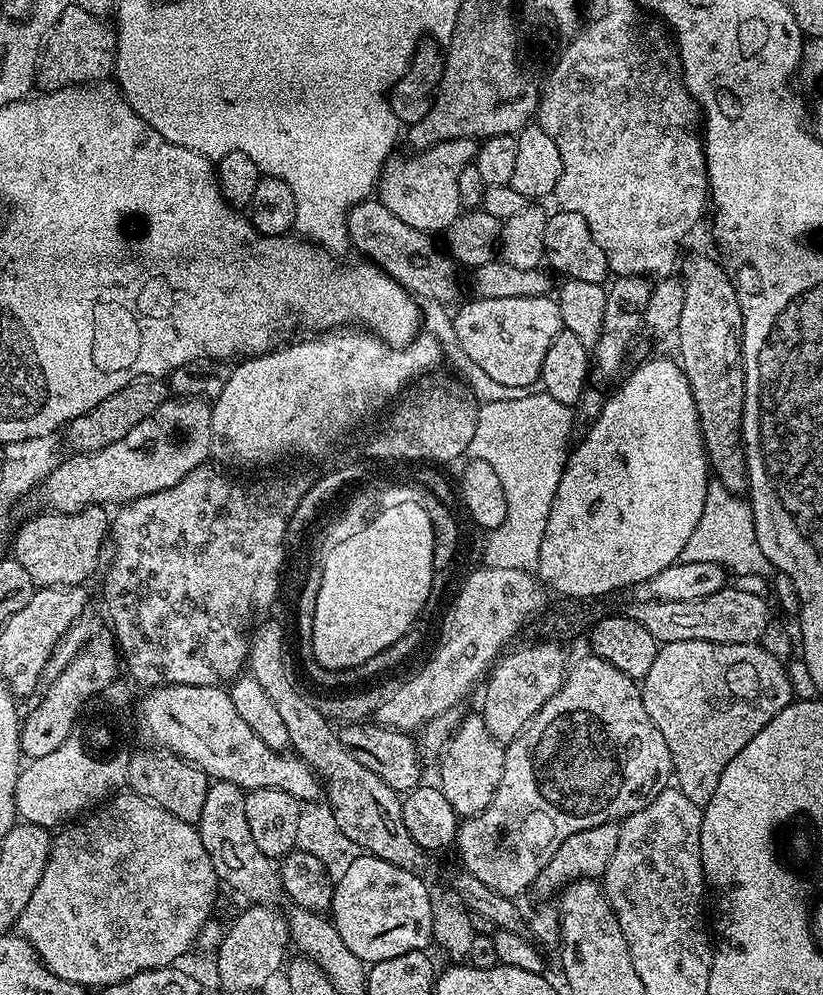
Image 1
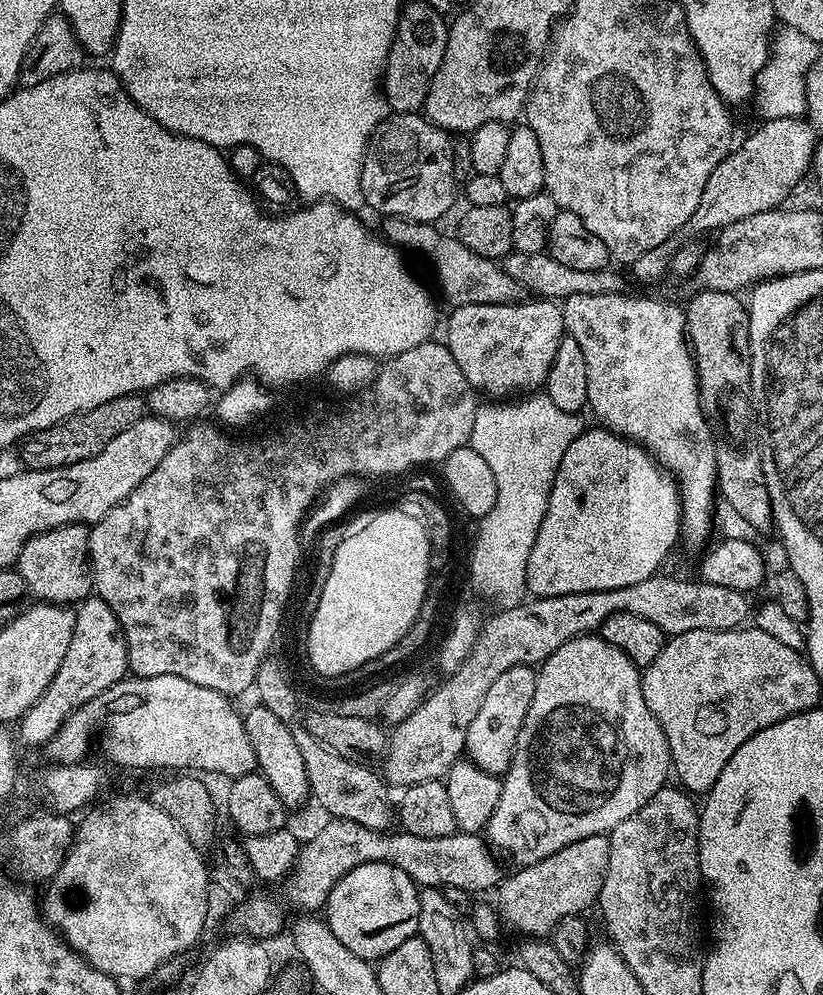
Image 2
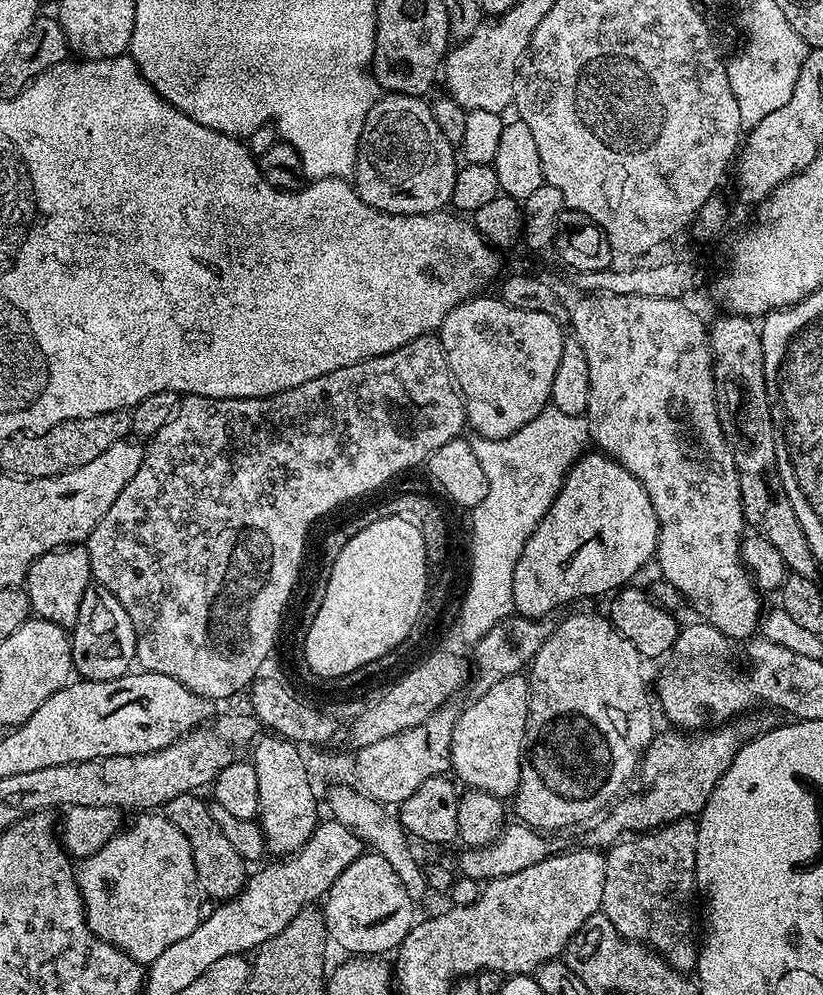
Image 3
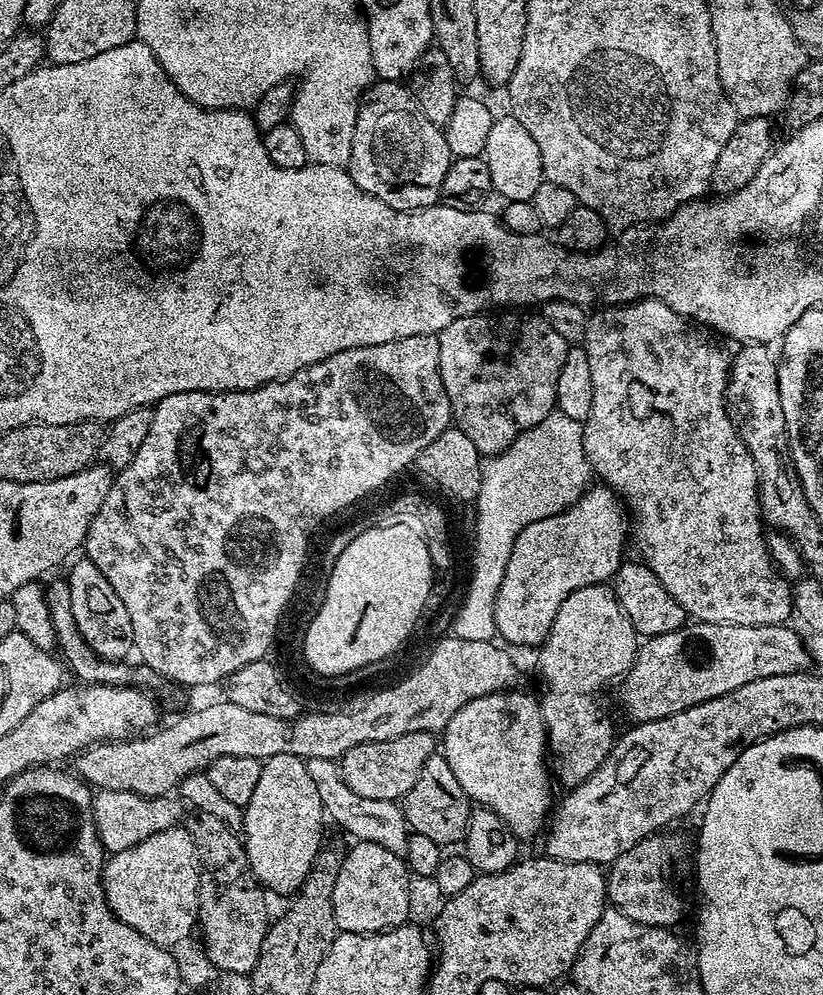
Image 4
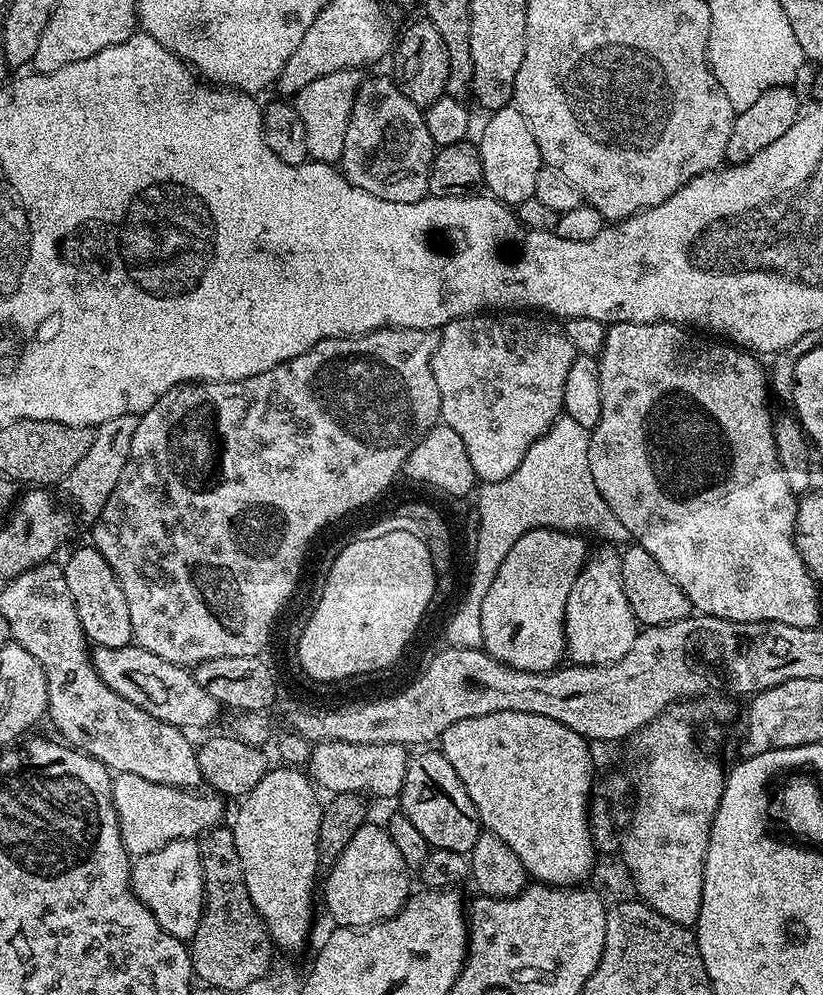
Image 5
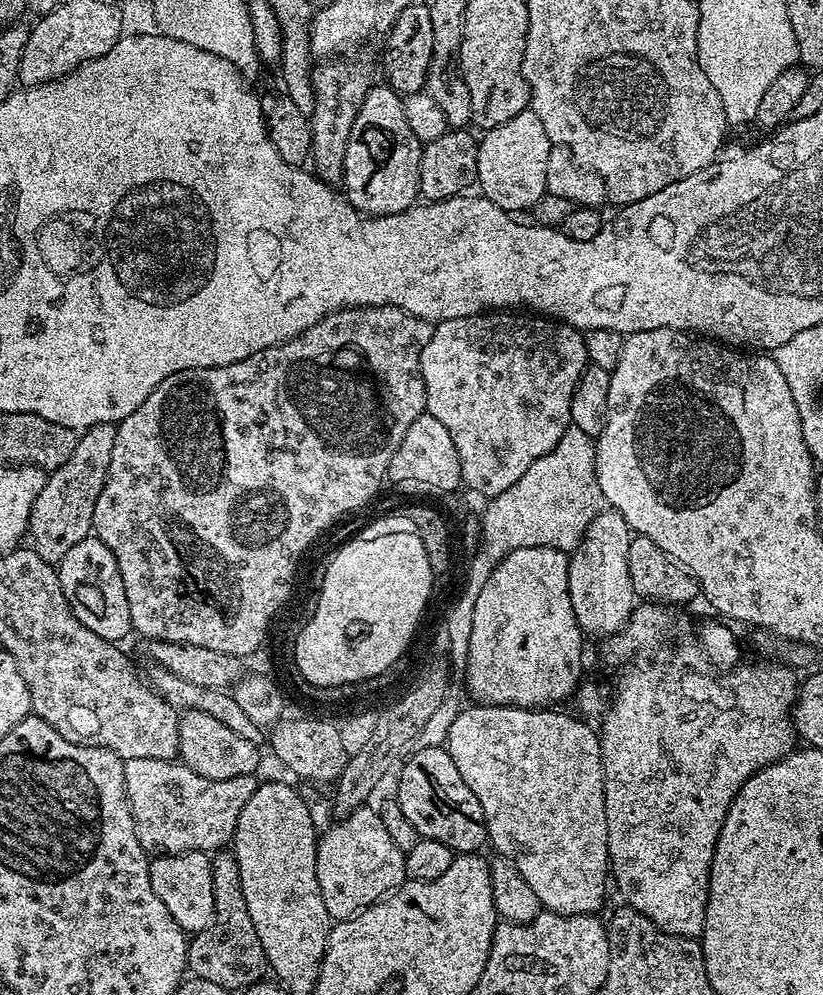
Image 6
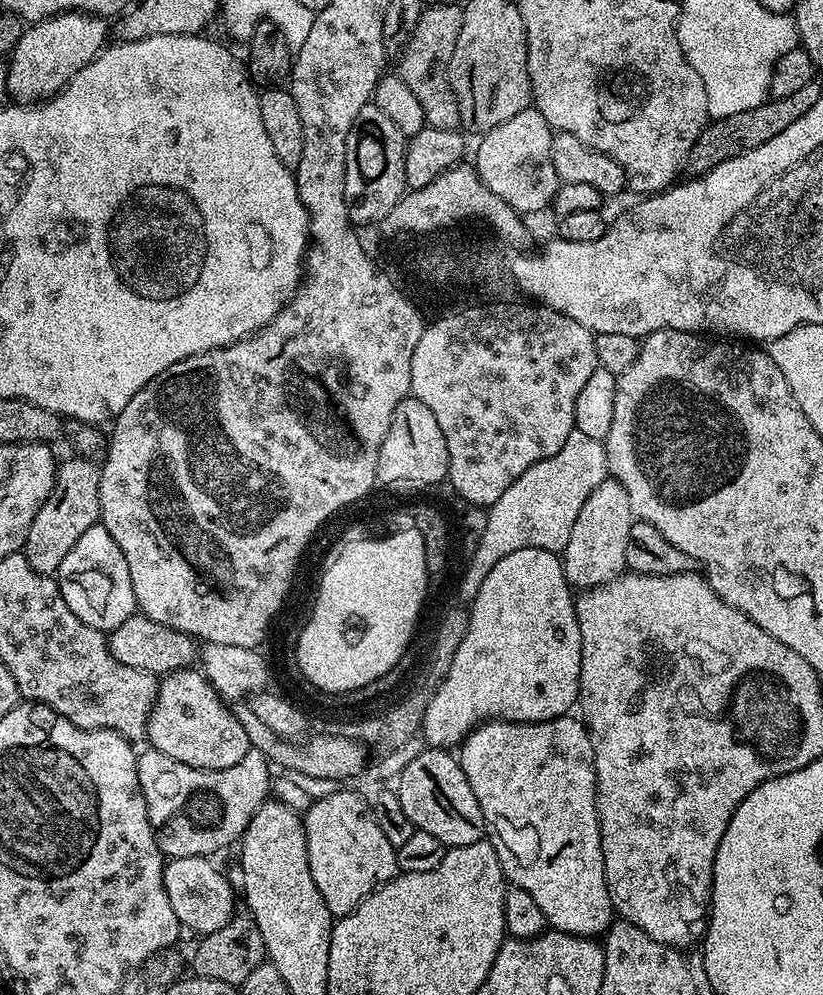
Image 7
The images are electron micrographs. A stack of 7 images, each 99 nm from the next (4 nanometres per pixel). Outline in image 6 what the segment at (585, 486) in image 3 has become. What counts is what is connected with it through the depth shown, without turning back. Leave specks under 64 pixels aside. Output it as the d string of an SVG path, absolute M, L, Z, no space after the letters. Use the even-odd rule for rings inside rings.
M530 546L522 550L514 550L514 554L506 554L502 562L486 578L486 586L478 594L478 602L474 602L474 626L470 626L470 646L466 655L468 664L468 692L477 704L503 704L513 708L535 708L537 710L547 709L549 706L556 706L559 700L571 697L582 683L580 675L584 672L584 643L578 622L574 618L574 606L570 606L570 594L568 593L568 557L569 553L559 552L556 548L546 546Z

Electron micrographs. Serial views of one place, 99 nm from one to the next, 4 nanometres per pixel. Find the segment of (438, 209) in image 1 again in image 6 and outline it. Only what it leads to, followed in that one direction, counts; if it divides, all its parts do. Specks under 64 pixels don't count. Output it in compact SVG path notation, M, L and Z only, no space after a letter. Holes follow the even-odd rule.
M384 82L369 88L346 142L342 188L348 202L369 216L389 216L413 207L420 196L420 159L423 153L420 139L408 125L401 93L395 92Z

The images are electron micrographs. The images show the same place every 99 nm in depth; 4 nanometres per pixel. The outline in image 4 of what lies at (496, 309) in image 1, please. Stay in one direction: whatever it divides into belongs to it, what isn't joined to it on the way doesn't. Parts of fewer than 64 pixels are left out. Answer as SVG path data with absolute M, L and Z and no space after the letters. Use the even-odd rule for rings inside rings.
M504 310L499 314L463 316L438 333L438 366L442 386L450 398L452 419L455 427L460 428L470 442L474 442L484 458L506 450L518 434L530 430L530 426L538 426L538 422L556 408L558 373L562 370L562 362L566 362L570 346L543 316L523 316L520 312L523 311Z

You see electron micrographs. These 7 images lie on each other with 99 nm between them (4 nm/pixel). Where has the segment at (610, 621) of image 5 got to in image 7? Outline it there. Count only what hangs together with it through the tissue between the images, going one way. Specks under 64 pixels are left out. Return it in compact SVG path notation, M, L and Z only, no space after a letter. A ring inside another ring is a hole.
M611 478L603 480L594 490L594 494L590 494L590 498L586 498L582 510L578 510L578 518L574 518L574 530L570 530L570 542L566 542L562 553L564 573L573 589L597 588L599 584L613 580L615 576L619 576L625 571L628 563L626 550L632 523L634 523L634 517L626 490L617 480Z

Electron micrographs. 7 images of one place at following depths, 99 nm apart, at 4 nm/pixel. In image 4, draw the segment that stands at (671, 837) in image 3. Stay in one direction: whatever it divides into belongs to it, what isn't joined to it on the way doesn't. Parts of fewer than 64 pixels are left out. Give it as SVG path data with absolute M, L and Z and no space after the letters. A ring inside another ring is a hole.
M660 834L648 836L610 865L606 872L607 903L639 924L675 929L684 912L684 904L672 885L672 856L662 837Z

